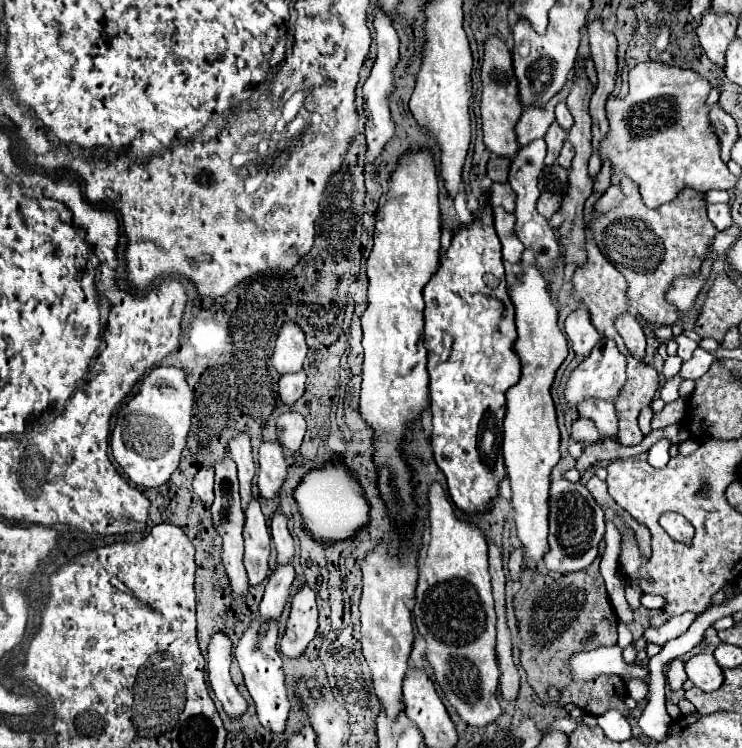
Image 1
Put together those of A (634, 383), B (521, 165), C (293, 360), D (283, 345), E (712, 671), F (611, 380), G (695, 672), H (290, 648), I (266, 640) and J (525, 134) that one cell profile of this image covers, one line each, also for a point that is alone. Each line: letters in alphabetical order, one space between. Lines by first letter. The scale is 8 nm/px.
A
B
C D
E G
F
H
I
J

